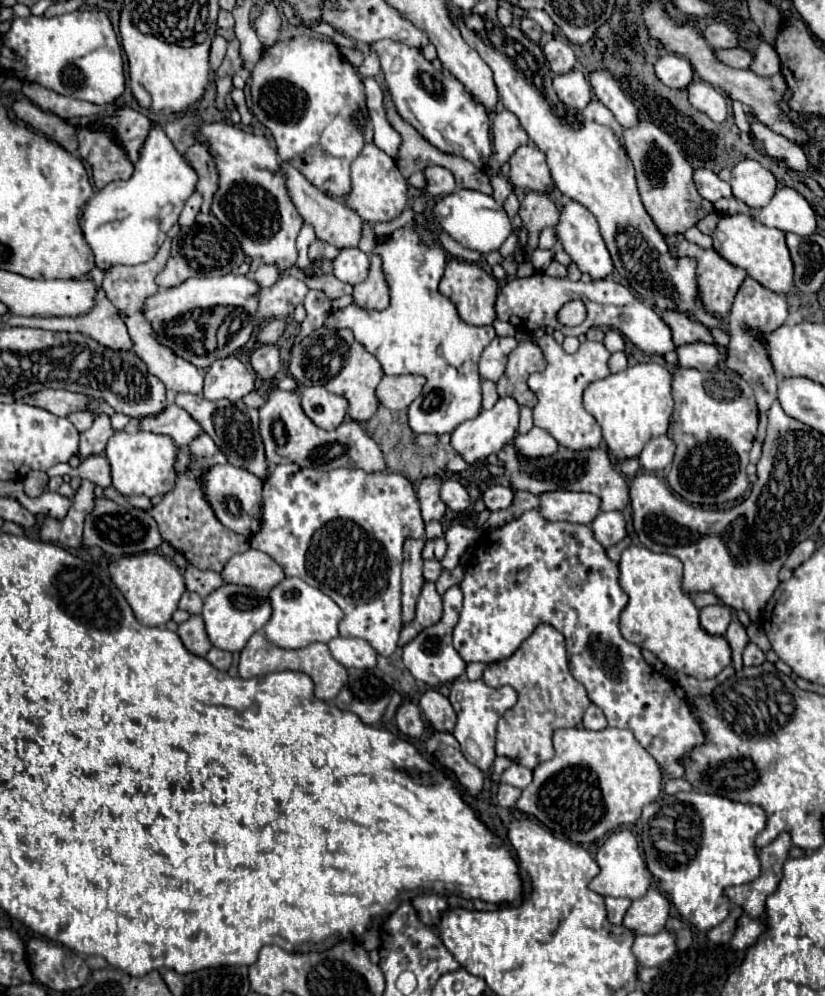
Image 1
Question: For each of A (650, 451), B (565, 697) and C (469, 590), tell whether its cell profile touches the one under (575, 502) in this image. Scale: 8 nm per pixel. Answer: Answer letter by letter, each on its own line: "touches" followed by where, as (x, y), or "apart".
A: apart
B: apart
C: touches (561, 520)

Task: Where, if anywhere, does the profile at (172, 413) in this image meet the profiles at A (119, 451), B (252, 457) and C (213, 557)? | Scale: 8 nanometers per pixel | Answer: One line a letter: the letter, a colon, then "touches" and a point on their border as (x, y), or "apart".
A: touches (160, 433)
B: touches (188, 413)
C: touches (193, 438)

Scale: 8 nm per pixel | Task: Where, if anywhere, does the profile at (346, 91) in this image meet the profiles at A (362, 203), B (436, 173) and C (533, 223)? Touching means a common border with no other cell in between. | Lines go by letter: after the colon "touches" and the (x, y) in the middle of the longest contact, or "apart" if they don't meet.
A: touches (350, 171)
B: apart
C: apart

